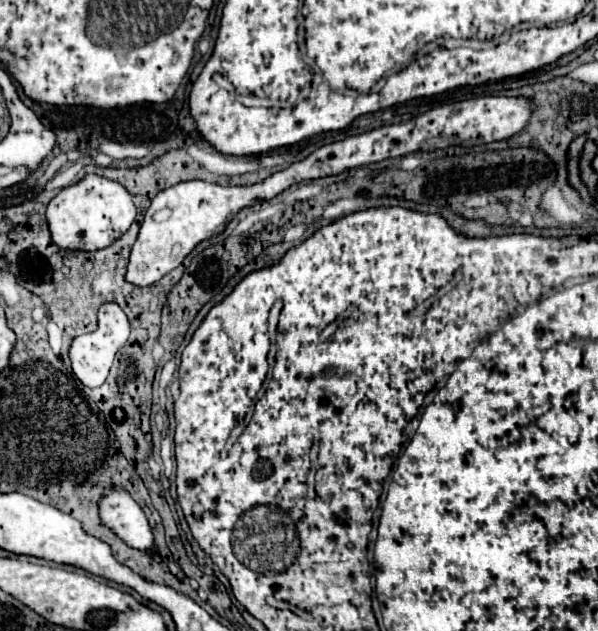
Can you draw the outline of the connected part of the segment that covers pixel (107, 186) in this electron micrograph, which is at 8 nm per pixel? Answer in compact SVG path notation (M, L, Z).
M88 175L82 181L64 187L46 209L46 220L50 225L52 241L62 249L98 251L114 243L122 233L128 231L130 221L136 217L136 207L128 191L106 177Z

